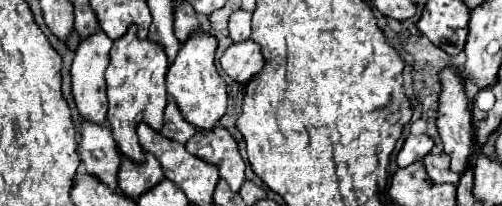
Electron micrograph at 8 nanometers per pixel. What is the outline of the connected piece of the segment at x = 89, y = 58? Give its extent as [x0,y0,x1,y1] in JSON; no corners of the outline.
[71,29,113,125]

